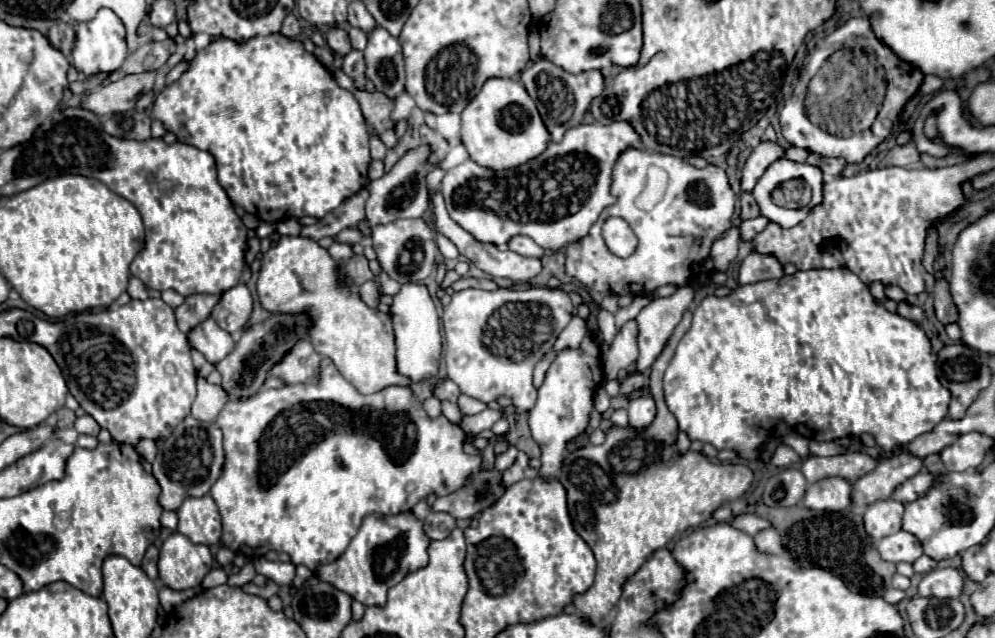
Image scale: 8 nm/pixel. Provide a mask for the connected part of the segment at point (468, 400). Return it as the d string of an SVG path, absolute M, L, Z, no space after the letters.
M461 395L459 397L459 407L461 407L461 413L463 415L475 415L483 409L487 409L487 405L479 399L473 399L473 397L467 397L467 395Z

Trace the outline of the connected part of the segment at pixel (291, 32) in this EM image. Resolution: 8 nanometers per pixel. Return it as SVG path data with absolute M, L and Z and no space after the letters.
M291 13L291 15L287 15L285 17L285 21L283 21L283 29L281 29L281 33L285 35L285 37L297 37L299 35L299 31L301 31L301 27L299 27L299 21L297 21L297 17Z

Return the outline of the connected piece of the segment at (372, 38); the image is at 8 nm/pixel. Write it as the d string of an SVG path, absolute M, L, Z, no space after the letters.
M375 27L369 35L365 47L365 75L373 81L373 85L395 99L405 91L405 67L401 45L397 37L391 37L383 27Z

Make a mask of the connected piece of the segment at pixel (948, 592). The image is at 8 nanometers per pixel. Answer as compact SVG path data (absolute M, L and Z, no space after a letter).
M939 567L931 573L923 575L919 583L919 595L923 597L937 597L937 599L949 599L959 597L963 589L963 577L953 567Z

